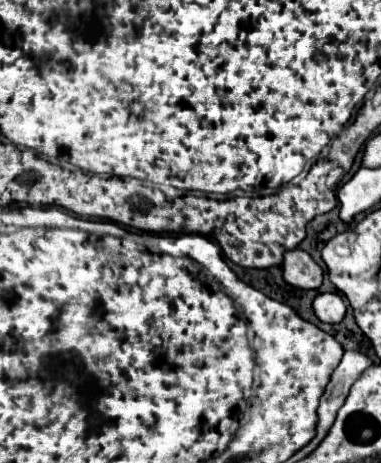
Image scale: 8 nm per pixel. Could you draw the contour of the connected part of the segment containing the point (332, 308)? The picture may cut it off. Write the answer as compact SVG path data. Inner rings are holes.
M335 292L331 294L319 294L315 300L313 300L313 310L315 310L315 316L321 320L321 322L329 322L329 324L339 324L343 318L345 318L345 312L347 312L347 304L343 302L343 298Z

